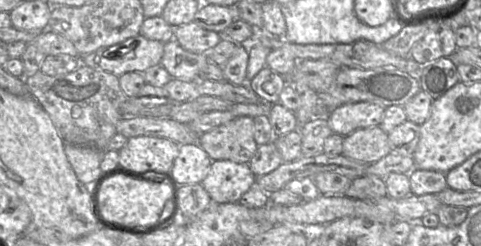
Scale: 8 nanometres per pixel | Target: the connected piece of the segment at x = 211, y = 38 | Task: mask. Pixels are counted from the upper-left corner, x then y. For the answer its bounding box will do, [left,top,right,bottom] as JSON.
[174,21,220,53]

